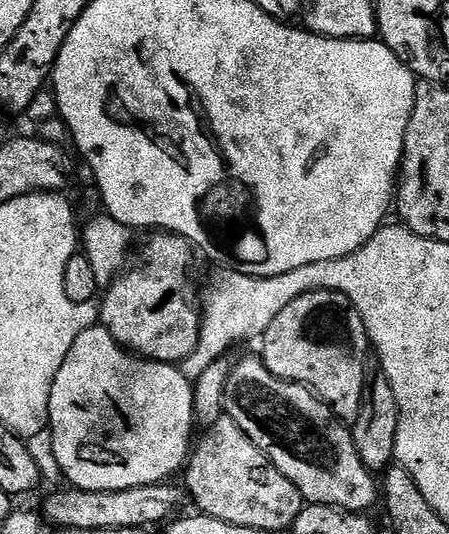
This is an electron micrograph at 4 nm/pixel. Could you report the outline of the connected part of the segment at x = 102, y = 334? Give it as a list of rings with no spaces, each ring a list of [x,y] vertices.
[[[102,325],[91,326],[81,336],[77,336],[77,344],[69,348],[69,356],[65,356],[65,364],[61,364],[61,372],[57,372],[57,380],[53,380],[53,392],[49,396],[49,435],[51,434],[51,450],[55,453],[55,462],[59,470],[68,478],[70,485],[76,490],[124,490],[137,488],[141,484],[157,484],[174,479],[175,473],[184,469],[193,449],[191,429],[196,429],[195,409],[193,408],[192,379],[186,378],[178,365],[170,362],[152,362],[149,358],[141,358],[138,354],[117,344],[113,336]]]

